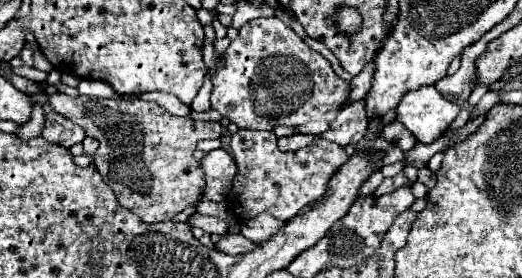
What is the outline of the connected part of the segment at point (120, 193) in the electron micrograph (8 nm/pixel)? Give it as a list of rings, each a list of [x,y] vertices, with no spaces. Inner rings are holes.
[[[54,92],[46,96],[46,104],[76,122],[88,136],[98,138],[100,146],[94,156],[94,166],[116,194],[120,206],[128,208],[142,222],[168,222],[186,206],[198,202],[204,192],[204,174],[198,170],[198,160],[192,152],[198,140],[220,138],[218,122],[172,116],[156,102],[134,100],[118,102],[90,96],[68,96]]]

